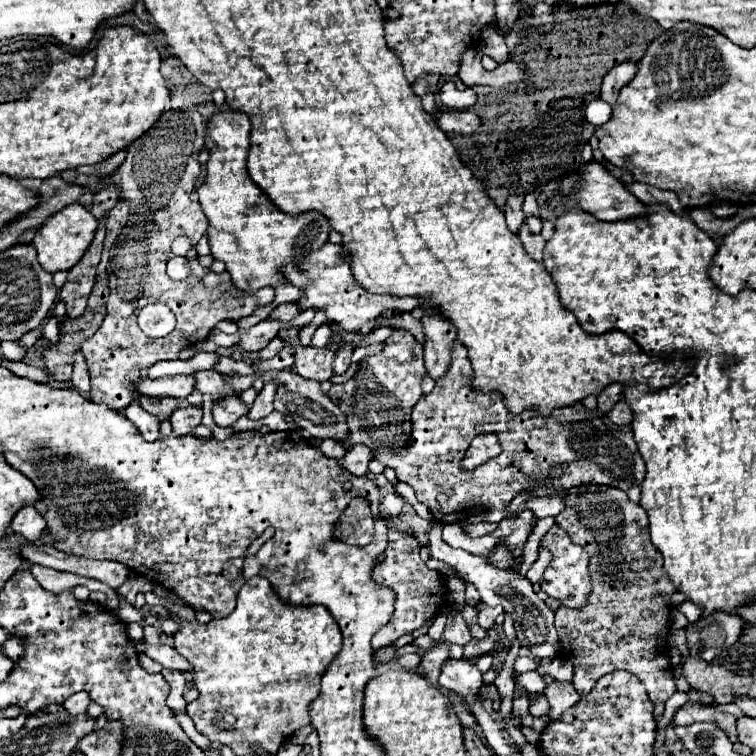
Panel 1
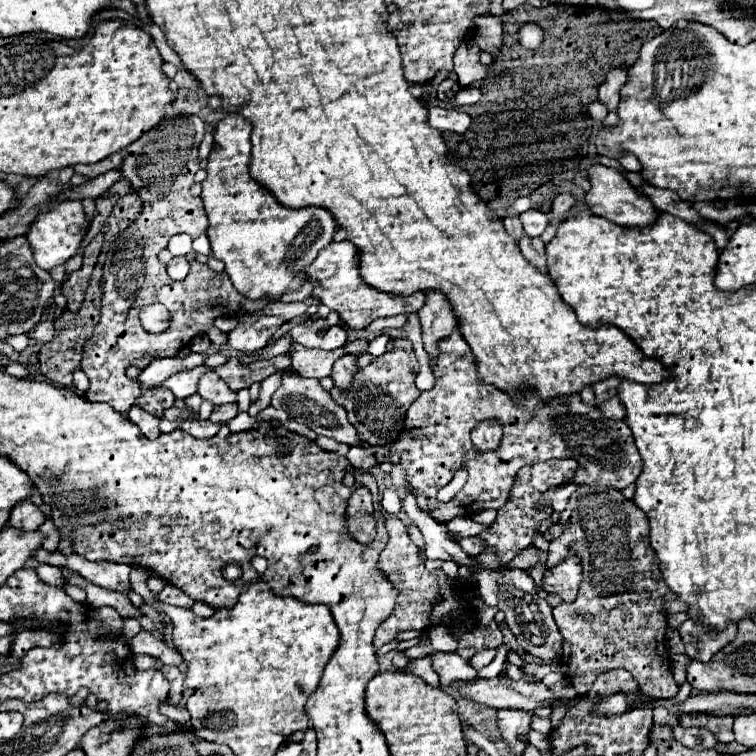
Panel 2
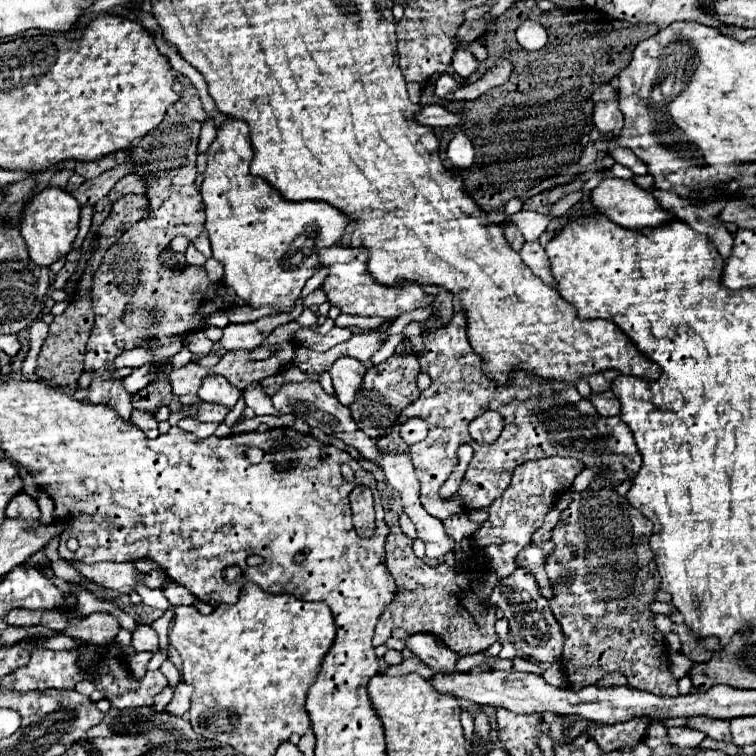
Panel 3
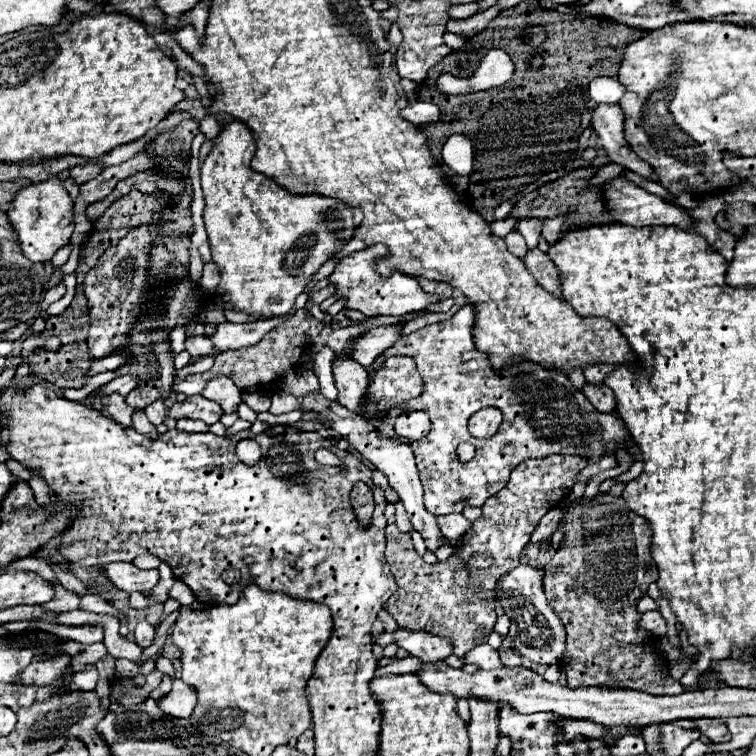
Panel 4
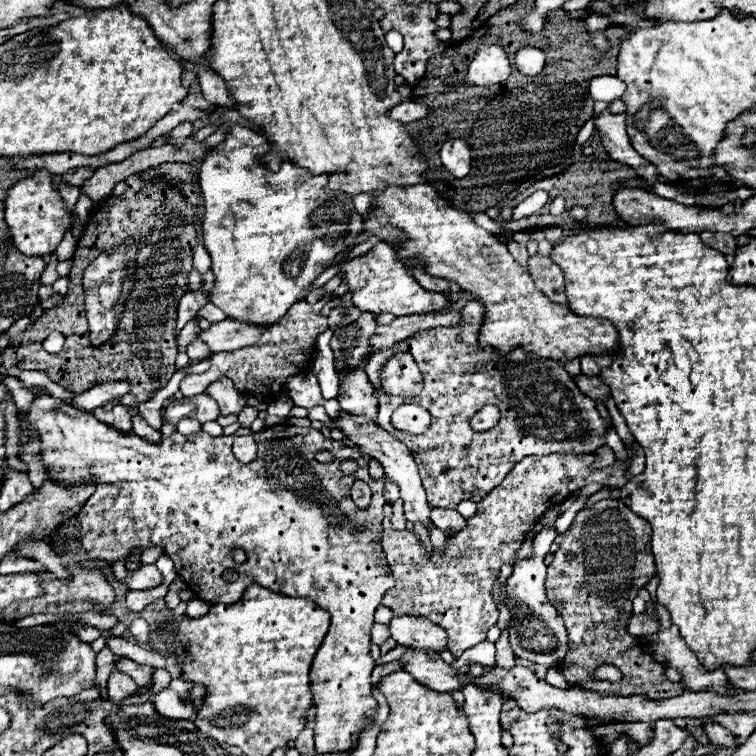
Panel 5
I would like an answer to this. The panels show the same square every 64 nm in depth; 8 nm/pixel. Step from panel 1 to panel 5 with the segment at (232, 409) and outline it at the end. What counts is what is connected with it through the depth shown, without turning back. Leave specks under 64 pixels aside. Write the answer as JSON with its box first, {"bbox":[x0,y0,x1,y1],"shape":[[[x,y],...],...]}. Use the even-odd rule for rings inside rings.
{"bbox":[164,394,220,424],"shape":[[[200,394],[194,398],[182,398],[182,400],[172,400],[164,412],[164,420],[178,424],[182,418],[196,418],[198,422],[210,422],[220,416],[218,404],[208,396]]]}

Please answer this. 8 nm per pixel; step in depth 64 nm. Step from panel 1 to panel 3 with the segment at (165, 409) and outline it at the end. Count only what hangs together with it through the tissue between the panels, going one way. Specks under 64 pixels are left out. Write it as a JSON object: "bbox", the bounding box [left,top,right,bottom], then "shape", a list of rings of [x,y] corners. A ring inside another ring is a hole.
{"bbox":[132,372,172,412],"shape":[[[160,372],[160,380],[132,396],[132,406],[146,412],[156,412],[160,406],[168,406],[172,400],[172,388],[168,388],[168,376]]]}

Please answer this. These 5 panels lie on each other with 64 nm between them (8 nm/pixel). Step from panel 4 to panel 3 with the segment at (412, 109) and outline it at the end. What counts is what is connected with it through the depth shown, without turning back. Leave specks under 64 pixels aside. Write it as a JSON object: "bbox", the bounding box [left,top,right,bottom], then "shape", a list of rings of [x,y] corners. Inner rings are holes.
{"bbox":[418,104,464,128],"shape":[[[438,104],[424,106],[418,114],[418,122],[432,128],[454,128],[454,126],[460,128],[464,124],[464,120],[458,114],[452,114],[444,106],[438,106]]]}

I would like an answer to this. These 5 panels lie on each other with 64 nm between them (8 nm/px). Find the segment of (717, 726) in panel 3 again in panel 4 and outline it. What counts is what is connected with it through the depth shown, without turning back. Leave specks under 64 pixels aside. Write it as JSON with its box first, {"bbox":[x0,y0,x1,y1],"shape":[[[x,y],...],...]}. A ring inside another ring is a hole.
{"bbox":[694,718,730,742],"shape":[[[720,718],[720,720],[694,720],[696,728],[706,734],[712,742],[728,742],[730,736],[728,736],[728,728],[726,728],[726,722]]]}

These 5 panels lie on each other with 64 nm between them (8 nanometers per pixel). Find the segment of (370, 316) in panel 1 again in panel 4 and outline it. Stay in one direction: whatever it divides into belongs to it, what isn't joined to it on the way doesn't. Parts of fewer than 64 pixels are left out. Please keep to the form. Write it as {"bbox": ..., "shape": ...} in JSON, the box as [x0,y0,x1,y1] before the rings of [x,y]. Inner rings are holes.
{"bbox":[328,244,438,316],"shape":[[[380,244],[376,248],[366,248],[360,252],[352,252],[346,258],[340,258],[334,272],[328,278],[328,284],[334,286],[334,294],[338,298],[346,300],[346,308],[350,310],[360,310],[364,316],[404,316],[412,312],[424,310],[428,304],[436,304],[438,296],[436,294],[426,294],[418,280],[412,280],[410,276],[404,276],[396,272],[396,276],[380,276],[376,272],[376,256],[382,256],[384,248]]]}

